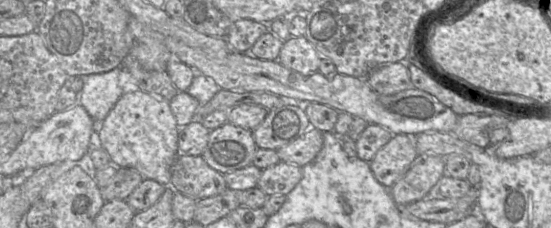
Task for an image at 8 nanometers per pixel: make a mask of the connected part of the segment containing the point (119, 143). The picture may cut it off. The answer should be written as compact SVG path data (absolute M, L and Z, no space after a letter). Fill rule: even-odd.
M138 88L123 93L105 119L96 126L96 144L104 148L116 167L133 168L144 179L169 186L171 168L178 156L180 127L169 101L156 98Z

